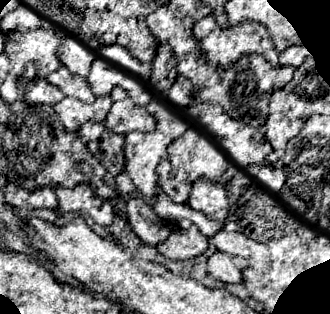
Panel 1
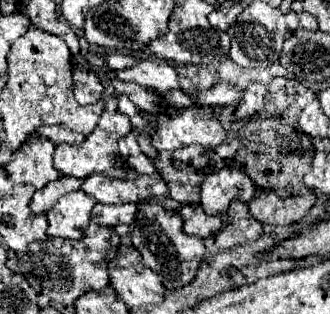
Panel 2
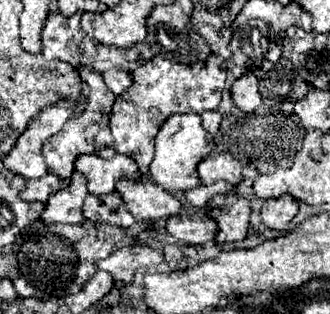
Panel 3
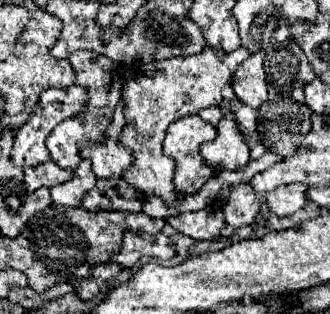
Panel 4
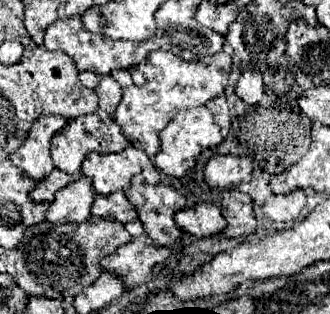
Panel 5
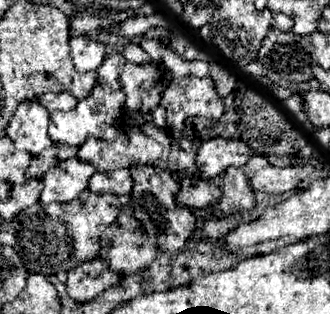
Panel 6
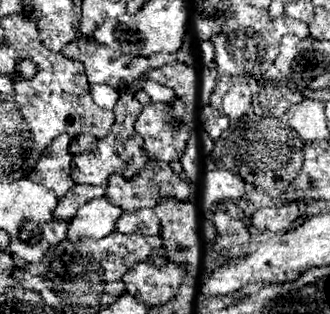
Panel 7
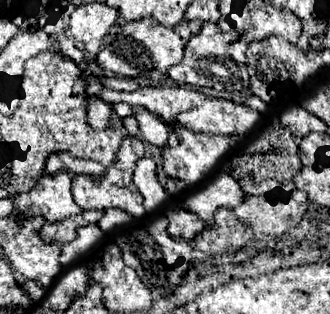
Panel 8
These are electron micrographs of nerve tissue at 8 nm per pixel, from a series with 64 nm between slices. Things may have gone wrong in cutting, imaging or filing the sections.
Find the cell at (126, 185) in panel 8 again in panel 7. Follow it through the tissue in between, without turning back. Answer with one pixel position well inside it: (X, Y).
(112, 154)

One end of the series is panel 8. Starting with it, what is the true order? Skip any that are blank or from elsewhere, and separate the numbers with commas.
8, 2, 6, 7, 5, 3, 1, 4

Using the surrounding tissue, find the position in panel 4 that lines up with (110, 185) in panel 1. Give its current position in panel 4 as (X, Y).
(146, 224)

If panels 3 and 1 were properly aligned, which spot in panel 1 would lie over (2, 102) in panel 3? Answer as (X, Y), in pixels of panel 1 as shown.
(85, 20)

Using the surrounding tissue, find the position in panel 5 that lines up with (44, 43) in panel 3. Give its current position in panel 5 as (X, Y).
(49, 38)

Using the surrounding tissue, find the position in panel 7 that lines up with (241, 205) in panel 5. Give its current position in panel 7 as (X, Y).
(233, 216)

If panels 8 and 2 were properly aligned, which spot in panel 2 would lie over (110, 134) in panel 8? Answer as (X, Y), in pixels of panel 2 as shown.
(97, 108)

